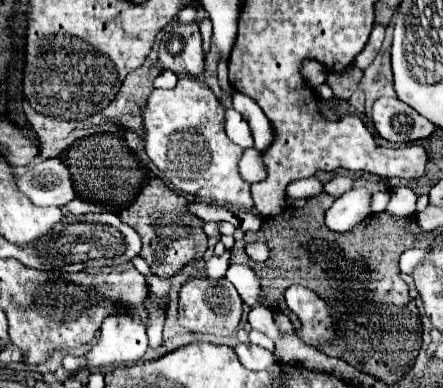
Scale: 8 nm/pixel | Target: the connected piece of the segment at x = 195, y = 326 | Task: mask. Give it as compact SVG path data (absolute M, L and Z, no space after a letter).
M225 278L221 280L187 280L179 290L179 324L191 332L215 334L215 336L231 336L241 324L243 302Z

